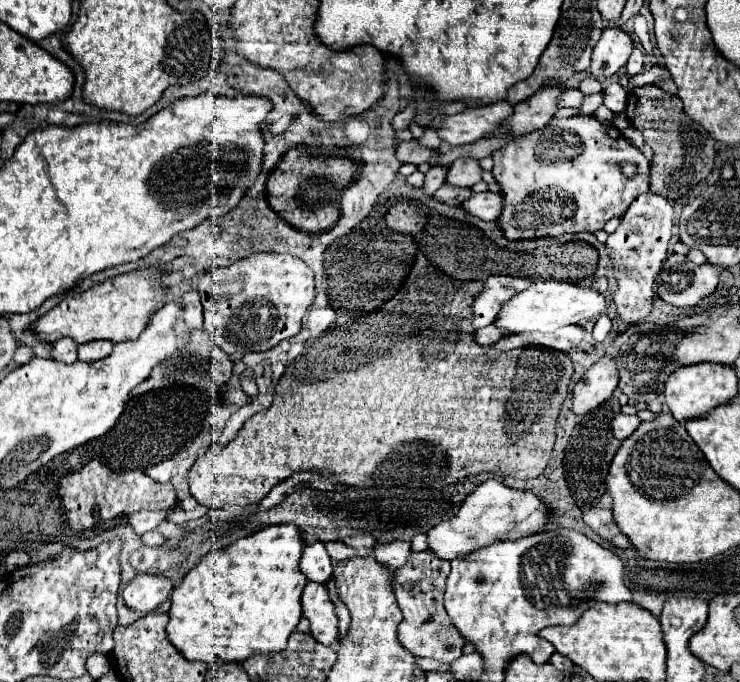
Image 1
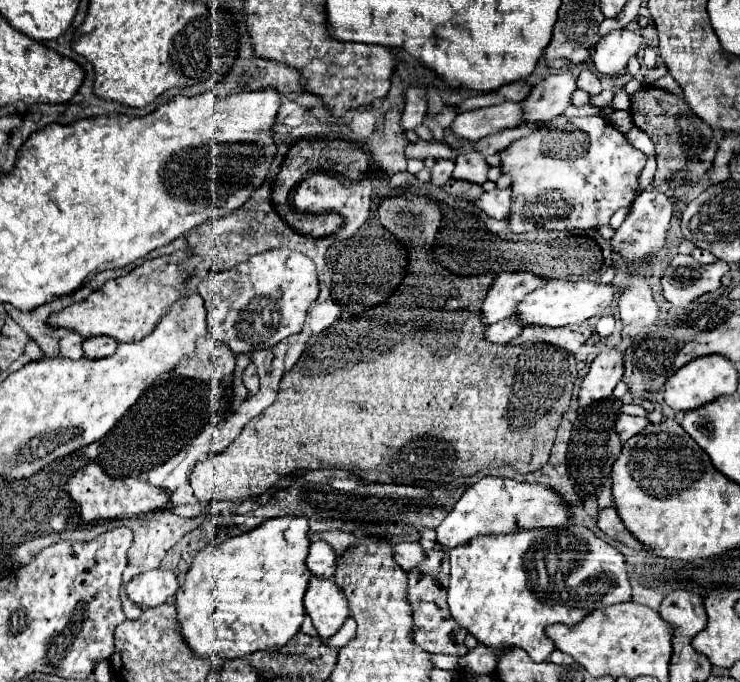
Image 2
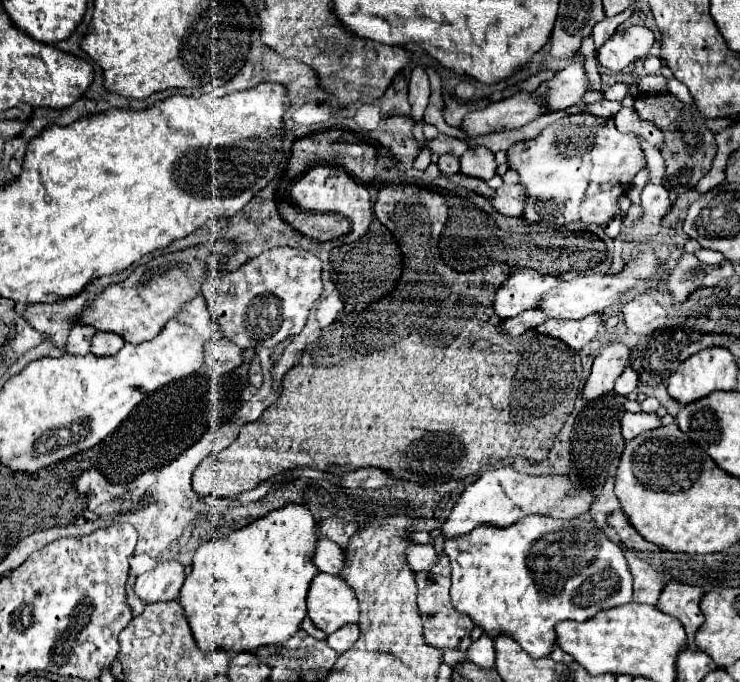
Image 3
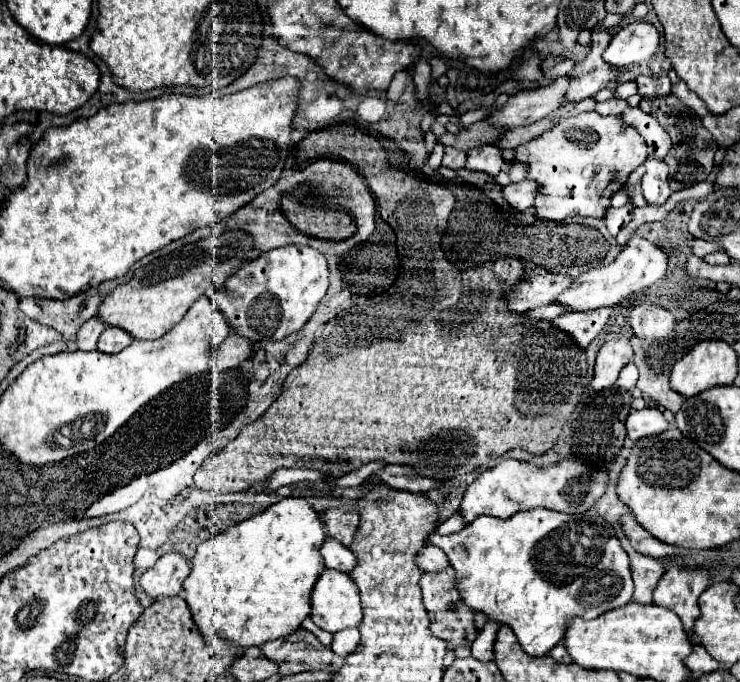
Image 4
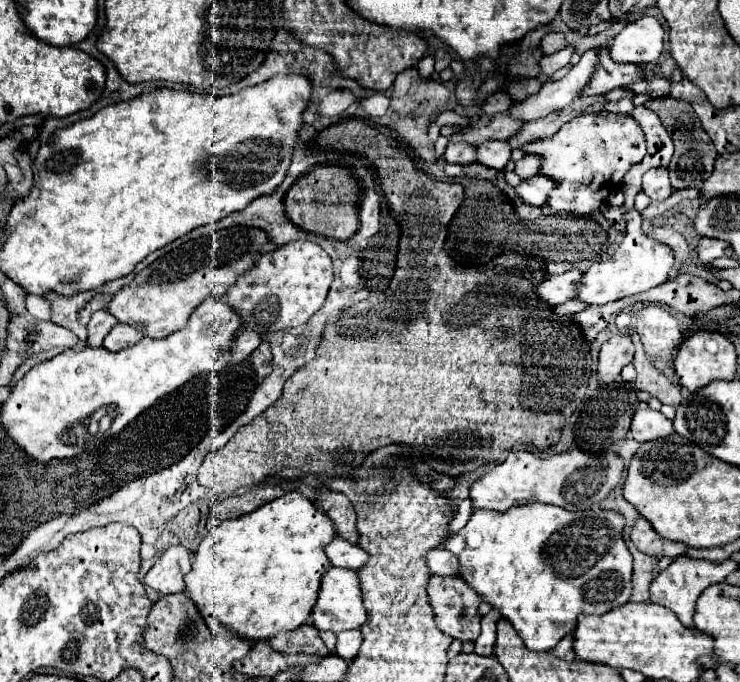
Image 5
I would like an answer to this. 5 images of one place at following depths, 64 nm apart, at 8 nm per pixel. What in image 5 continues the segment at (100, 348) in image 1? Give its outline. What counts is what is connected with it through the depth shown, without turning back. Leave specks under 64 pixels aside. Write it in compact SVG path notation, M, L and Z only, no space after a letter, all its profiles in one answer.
M116 324L108 336L104 338L102 346L110 352L118 352L118 350L124 350L132 344L136 344L138 340L142 340L142 330L138 330L136 326L126 326L126 324Z

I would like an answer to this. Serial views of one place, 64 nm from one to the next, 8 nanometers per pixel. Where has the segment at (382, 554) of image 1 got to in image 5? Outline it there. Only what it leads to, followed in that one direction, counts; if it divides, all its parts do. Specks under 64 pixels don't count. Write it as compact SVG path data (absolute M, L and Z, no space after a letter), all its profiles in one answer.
M434 548L426 554L426 564L432 574L458 574L458 566L454 566L454 556L442 548Z

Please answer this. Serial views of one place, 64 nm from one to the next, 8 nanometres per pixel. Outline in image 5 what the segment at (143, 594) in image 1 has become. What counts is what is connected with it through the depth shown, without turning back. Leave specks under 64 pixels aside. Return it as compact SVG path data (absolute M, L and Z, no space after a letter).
M170 546L148 570L144 584L158 594L176 594L184 590L184 576L190 572L190 552L184 546Z

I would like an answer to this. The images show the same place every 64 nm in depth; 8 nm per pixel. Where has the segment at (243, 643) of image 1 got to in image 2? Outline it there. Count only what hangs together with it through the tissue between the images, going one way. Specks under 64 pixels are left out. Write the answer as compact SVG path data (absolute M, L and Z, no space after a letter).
M284 516L284 518L272 518L272 520L266 520L264 524L260 524L258 528L242 534L242 536L236 536L236 538L230 538L218 546L208 546L204 548L202 552L196 554L190 570L186 572L186 578L184 582L180 584L178 592L174 594L174 604L176 604L176 620L178 620L178 634L184 638L184 642L188 644L188 648L192 650L194 656L198 658L244 658L252 652L258 652L258 650L272 650L272 648L280 648L284 646L298 630L300 630L300 624L304 620L304 604L302 604L302 598L304 598L304 590L308 586L308 580L310 580L310 572L306 570L306 550L310 546L310 540L308 540L308 518L304 516Z

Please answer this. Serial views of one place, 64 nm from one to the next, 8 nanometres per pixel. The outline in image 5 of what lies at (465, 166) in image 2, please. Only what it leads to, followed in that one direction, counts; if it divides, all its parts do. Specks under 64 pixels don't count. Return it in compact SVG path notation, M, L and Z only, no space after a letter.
M488 140L476 148L476 160L482 166L504 170L510 160L510 144L506 140Z

